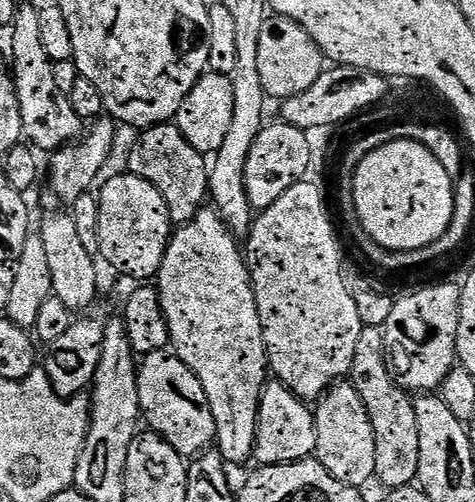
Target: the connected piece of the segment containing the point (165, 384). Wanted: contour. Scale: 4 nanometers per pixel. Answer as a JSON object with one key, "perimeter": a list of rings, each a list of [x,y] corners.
{"perimeter":[[[158,351],[146,354],[138,362],[137,391],[139,392],[139,411],[144,422],[151,424],[150,432],[168,441],[184,459],[194,459],[215,445],[215,424],[213,411],[209,407],[209,399],[205,399],[205,387],[201,387],[201,379],[193,375],[193,371],[181,358],[171,351]]]}

